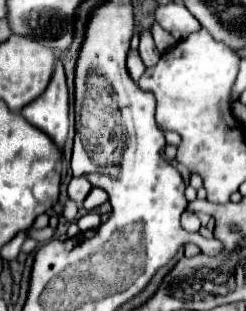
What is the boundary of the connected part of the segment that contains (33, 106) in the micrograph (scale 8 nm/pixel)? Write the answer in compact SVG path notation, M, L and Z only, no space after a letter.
M55 61L55 71L45 93L41 93L37 101L25 105L21 115L63 147L69 131L69 95L61 61Z

